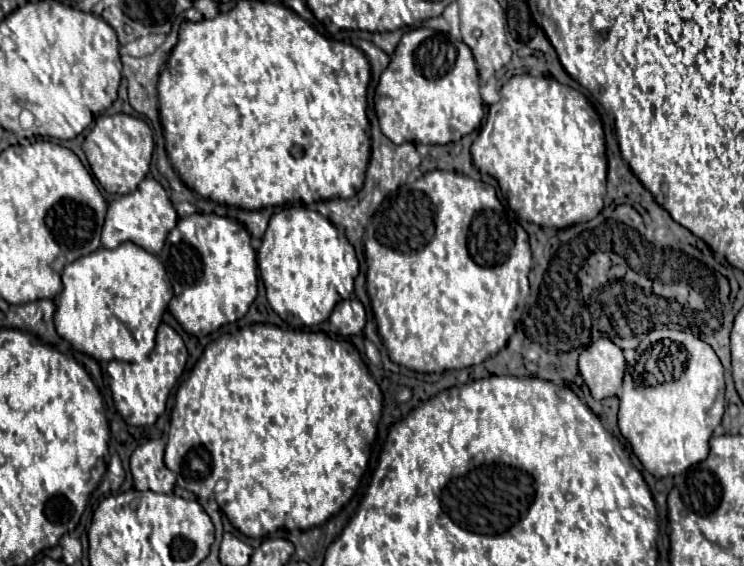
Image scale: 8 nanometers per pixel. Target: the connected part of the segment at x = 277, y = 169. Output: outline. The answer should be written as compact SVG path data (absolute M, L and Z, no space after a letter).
M239 1L229 13L219 13L213 19L203 21L183 21L179 31L179 43L169 55L165 69L159 75L157 84L159 115L165 135L165 147L171 165L179 173L181 181L195 189L201 197L215 203L243 207L243 209L263 209L285 205L293 201L303 201L305 205L319 199L333 197L353 197L363 187L365 169L369 163L369 137L367 137L367 87L369 87L369 61L365 53L357 47L334 40L320 34L295 11L280 3L263 3L263 1Z

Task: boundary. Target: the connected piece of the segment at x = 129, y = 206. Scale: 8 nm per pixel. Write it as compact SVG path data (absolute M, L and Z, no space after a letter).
M146 176L133 193L121 195L115 201L109 203L103 233L101 233L101 243L107 249L115 249L123 241L131 241L149 253L159 253L167 233L177 225L177 211L173 209L165 189L161 187L159 181L151 176Z

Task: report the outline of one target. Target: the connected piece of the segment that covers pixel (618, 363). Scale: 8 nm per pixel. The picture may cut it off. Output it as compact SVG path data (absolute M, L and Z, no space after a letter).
M597 339L579 355L579 373L597 401L617 395L621 389L623 371L625 357L609 339Z

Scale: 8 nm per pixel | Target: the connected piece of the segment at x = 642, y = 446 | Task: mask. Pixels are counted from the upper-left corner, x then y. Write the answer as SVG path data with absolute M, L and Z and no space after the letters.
M675 329L649 331L635 351L637 363L629 369L631 377L625 379L619 399L619 431L651 475L679 475L707 457L709 437L721 423L725 411L723 365L711 345Z

